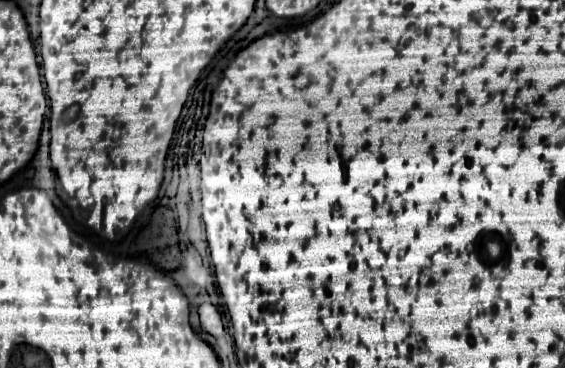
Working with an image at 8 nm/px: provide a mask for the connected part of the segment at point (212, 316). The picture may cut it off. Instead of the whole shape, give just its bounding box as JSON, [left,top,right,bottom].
[198,301,224,337]

